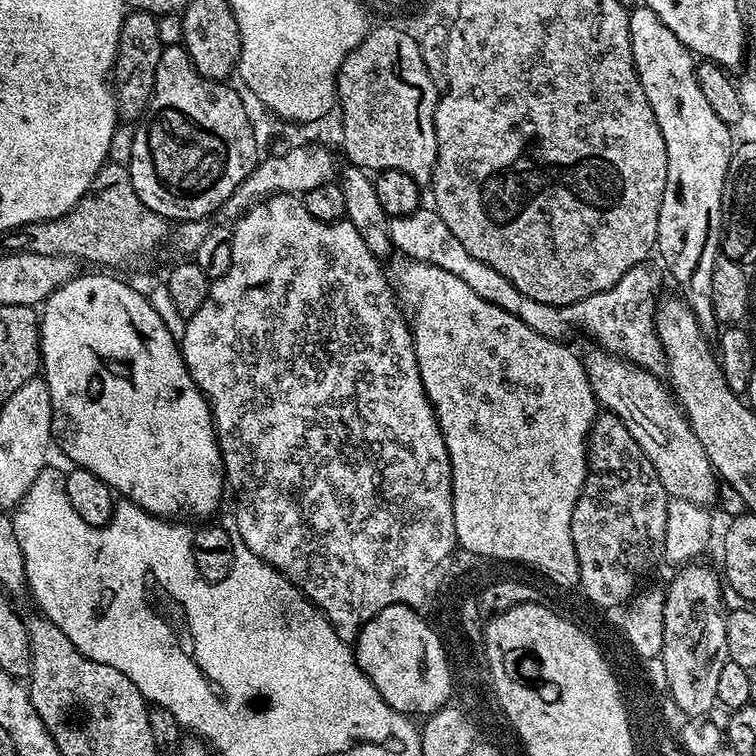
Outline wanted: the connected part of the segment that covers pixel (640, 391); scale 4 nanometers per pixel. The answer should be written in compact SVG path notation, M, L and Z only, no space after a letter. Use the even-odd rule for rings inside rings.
M598 346L593 349L587 355L584 354L582 359L597 403L603 409L613 412L626 426L626 430L630 430L630 434L634 434L634 442L638 442L638 446L642 446L646 458L650 458L650 462L669 497L673 500L685 500L705 506L715 505L718 489L716 469L712 467L706 450L702 450L702 442L698 442L694 430L688 425L688 417L678 407L667 385L627 357L611 353Z

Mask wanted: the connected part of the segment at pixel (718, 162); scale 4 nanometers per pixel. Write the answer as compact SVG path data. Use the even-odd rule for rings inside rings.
M643 6L633 7L628 14L628 29L636 73L642 82L642 90L646 90L646 98L654 110L654 118L658 118L662 138L666 142L666 190L662 194L662 210L658 214L655 251L658 256L660 252L673 282L680 287L679 295L690 306L694 318L698 318L698 326L705 336L712 338L717 335L718 325L710 294L714 290L714 262L722 252L720 223L724 209L724 179L734 151L733 129L722 122L722 118L718 118L718 114L714 114L714 110L710 110L710 105L706 103L696 81L693 53L666 27L662 18L654 14L654 10Z

